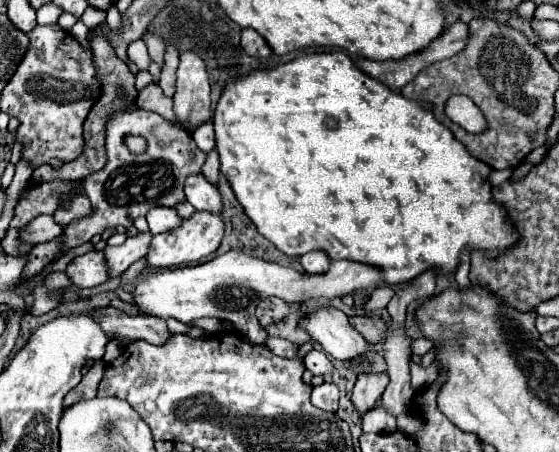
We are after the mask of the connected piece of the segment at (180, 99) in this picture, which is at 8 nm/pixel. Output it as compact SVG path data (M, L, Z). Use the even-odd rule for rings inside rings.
M183 52L177 68L177 92L173 96L177 122L207 122L211 118L211 86L205 62L195 52Z

